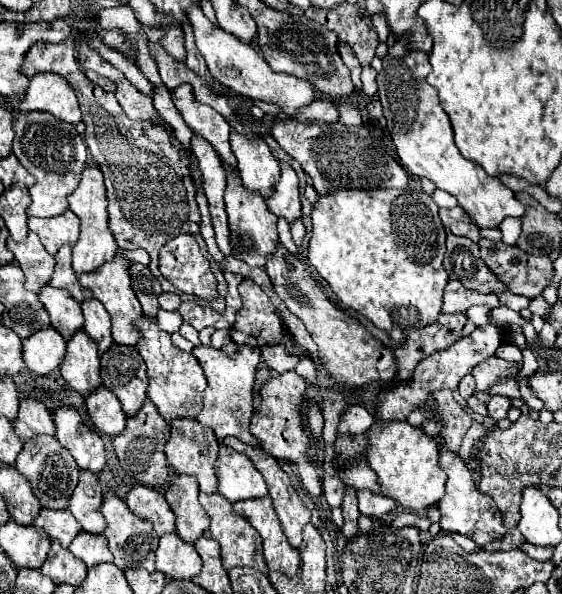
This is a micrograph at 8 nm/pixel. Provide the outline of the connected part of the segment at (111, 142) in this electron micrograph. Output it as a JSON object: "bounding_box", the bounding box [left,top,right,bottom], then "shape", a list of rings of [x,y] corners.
{"bounding_box":[20,42,227,311],"shape":[[[37,42],[32,45],[24,57],[20,73],[32,77],[38,71],[52,71],[68,79],[76,89],[82,109],[82,121],[86,125],[86,145],[92,159],[98,163],[104,173],[106,193],[108,193],[108,213],[110,229],[120,245],[120,249],[146,249],[150,255],[150,271],[158,269],[158,253],[168,239],[190,233],[196,237],[201,252],[209,261],[210,269],[218,282],[216,301],[210,303],[214,311],[225,311],[227,283],[213,257],[208,253],[206,244],[200,235],[200,213],[194,197],[194,183],[190,179],[190,169],[180,161],[176,149],[172,149],[170,137],[160,123],[132,121],[120,109],[114,93],[102,91],[94,85],[82,71],[76,59],[76,43],[51,44]]]}

